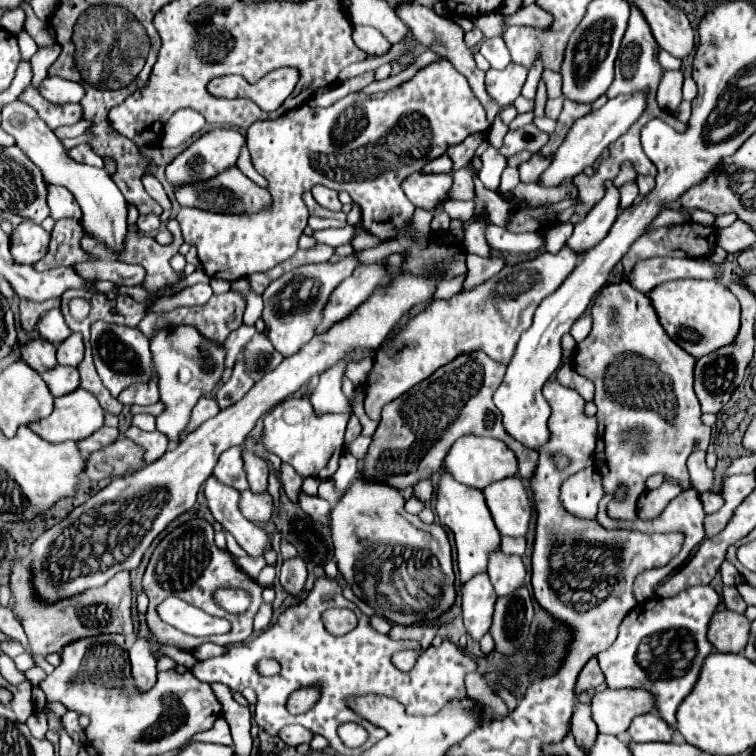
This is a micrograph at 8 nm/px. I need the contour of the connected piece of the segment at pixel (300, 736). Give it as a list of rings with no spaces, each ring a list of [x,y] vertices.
[[[288,726],[288,728],[282,728],[278,732],[278,738],[282,738],[290,746],[298,746],[302,742],[310,742],[312,732],[306,730],[306,728],[302,728],[302,726]]]

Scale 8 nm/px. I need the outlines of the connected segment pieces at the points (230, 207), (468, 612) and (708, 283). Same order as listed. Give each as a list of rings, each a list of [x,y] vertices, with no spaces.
[[[236,166],[226,168],[224,172],[220,172],[220,176],[214,176],[212,180],[204,180],[200,184],[182,184],[180,188],[174,188],[174,194],[180,206],[194,206],[210,212],[232,212],[232,214],[258,212],[270,202],[268,190],[256,186]]]
[[[482,572],[480,576],[468,580],[468,584],[460,588],[460,594],[462,594],[464,626],[474,640],[480,640],[490,630],[496,602],[496,592],[488,580],[488,574]]]
[[[674,280],[648,292],[652,308],[666,334],[688,354],[700,358],[730,344],[740,328],[740,304],[724,284],[714,280]]]

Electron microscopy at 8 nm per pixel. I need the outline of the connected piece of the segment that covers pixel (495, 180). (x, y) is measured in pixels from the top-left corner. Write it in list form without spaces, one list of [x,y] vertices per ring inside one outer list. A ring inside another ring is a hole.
[[[490,146],[482,156],[480,156],[484,168],[478,172],[478,178],[482,184],[490,190],[498,190],[500,184],[500,174],[506,168],[506,158],[500,158],[500,154]]]

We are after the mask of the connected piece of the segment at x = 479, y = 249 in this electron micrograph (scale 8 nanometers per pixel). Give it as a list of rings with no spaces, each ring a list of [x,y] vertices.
[[[484,220],[466,224],[466,234],[464,234],[464,242],[462,242],[466,252],[474,252],[474,254],[480,254],[480,256],[490,256],[490,246],[484,238],[484,230],[486,230]]]

